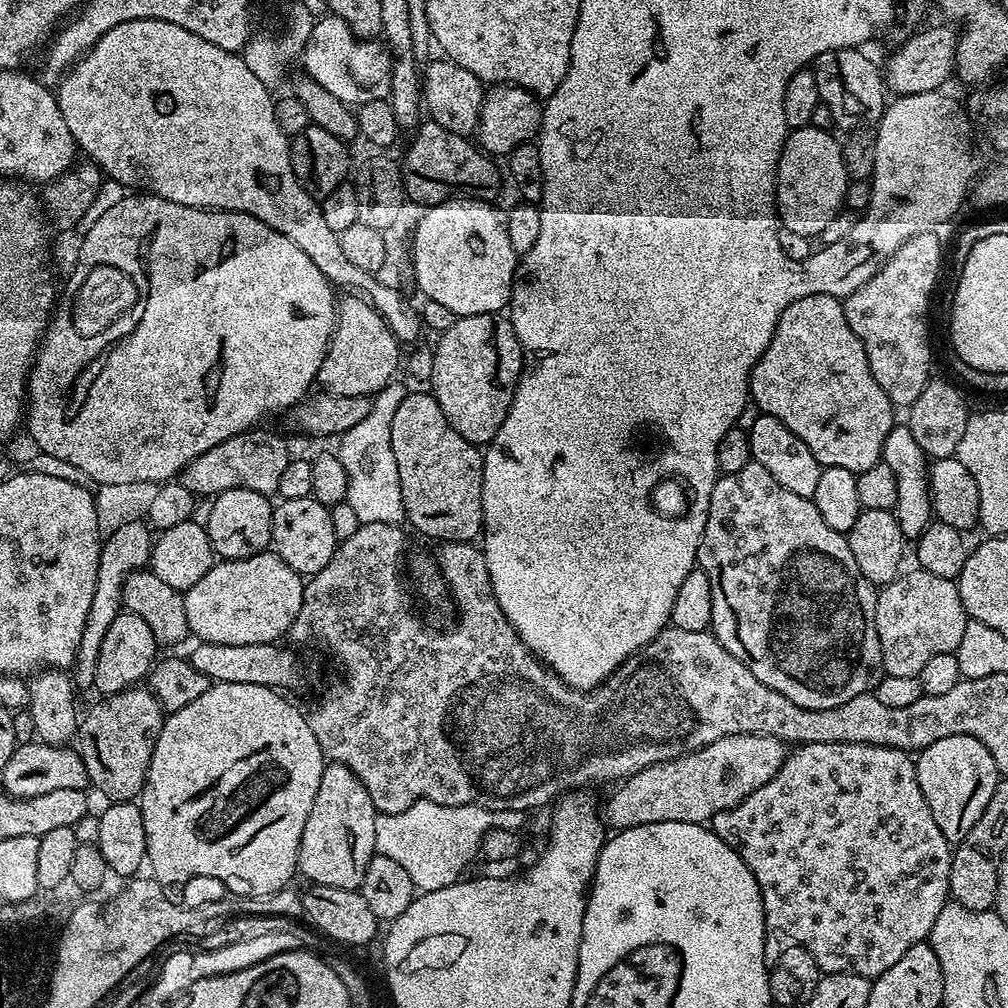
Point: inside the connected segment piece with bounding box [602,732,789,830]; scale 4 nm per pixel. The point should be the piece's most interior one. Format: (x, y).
(693, 788)

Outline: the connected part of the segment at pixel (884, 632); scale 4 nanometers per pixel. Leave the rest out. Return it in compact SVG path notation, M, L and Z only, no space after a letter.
M915 571L897 575L879 589L876 598L874 622L882 646L884 670L890 676L919 676L930 658L955 652L969 621L956 580Z

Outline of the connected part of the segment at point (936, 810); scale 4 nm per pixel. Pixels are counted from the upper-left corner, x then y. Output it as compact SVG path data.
M938 738L938 742L918 753L915 762L918 786L922 786L922 794L930 806L930 814L934 814L934 822L938 822L938 830L942 830L949 842L966 838L978 818L982 818L982 810L986 810L990 794L994 794L998 773L994 758L990 758L990 750L986 750L978 738Z

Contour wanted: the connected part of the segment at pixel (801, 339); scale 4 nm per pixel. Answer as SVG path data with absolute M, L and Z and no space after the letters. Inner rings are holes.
M810 294L810 298L798 298L798 302L790 302L790 306L786 306L782 318L778 318L774 338L770 338L770 346L766 346L762 358L756 360L752 376L748 379L748 391L751 403L757 404L763 415L778 418L778 422L782 422L791 432L798 434L798 438L802 438L802 442L806 442L806 446L810 446L810 454L814 454L814 458L818 458L818 462L823 467L842 466L842 470L850 470L859 474L881 463L886 434L890 434L890 430L894 427L894 419L892 420L894 401L886 394L886 390L882 390L882 386L878 386L878 382L874 382L874 374L870 374L870 362L866 358L866 350L862 346L858 334L854 334L854 330L850 330L850 326L846 322L843 303L837 297L826 294Z

